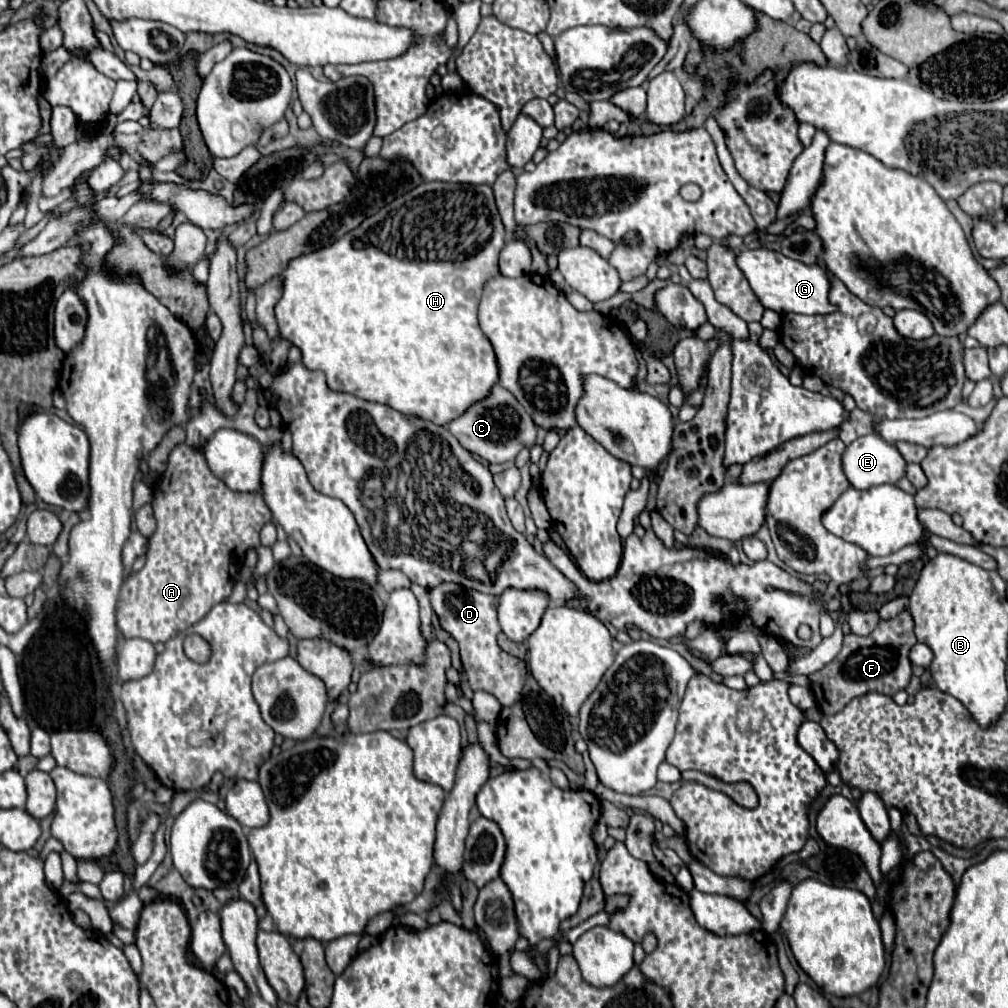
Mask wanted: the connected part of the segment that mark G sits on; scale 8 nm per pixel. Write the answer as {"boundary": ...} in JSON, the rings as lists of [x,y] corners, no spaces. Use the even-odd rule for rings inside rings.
{"boundary":[[[765,247],[743,251],[737,255],[737,265],[745,273],[753,293],[759,297],[763,307],[781,313],[803,313],[803,315],[827,315],[837,311],[829,301],[831,277],[823,265],[805,265],[789,259],[783,253],[769,251]]]}

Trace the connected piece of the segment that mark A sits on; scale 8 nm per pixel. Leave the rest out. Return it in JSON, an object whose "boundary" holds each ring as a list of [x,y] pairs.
{"boundary":[[[187,443],[177,445],[169,455],[169,465],[155,489],[153,511],[157,531],[149,537],[147,563],[139,573],[133,573],[121,587],[117,601],[117,627],[131,639],[141,637],[151,643],[165,643],[189,625],[197,623],[205,613],[231,595],[235,575],[243,567],[245,553],[259,547],[259,531],[271,521],[271,511],[259,493],[231,491],[219,477],[215,477],[205,461],[201,449]]]}

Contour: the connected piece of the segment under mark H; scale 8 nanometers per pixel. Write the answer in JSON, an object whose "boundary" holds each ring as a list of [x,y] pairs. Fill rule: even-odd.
{"boundary":[[[421,183],[413,191],[397,197],[397,201],[385,205],[373,217],[367,217],[357,229],[349,231],[345,237],[329,245],[329,249],[319,249],[317,253],[309,253],[309,257],[299,257],[289,263],[285,269],[283,297],[275,307],[277,323],[281,337],[289,339],[303,353],[303,363],[307,369],[319,369],[327,375],[327,385],[333,391],[353,393],[361,399],[389,405],[405,415],[415,415],[425,421],[433,421],[435,425],[447,425],[453,419],[461,417],[471,405],[487,399],[491,395],[491,387],[499,381],[499,363],[493,351],[491,341],[479,327],[477,321],[477,305],[485,283],[499,275],[497,257],[501,247],[505,245],[505,229],[501,217],[495,207],[493,191],[489,185],[457,185],[457,183]]]}

